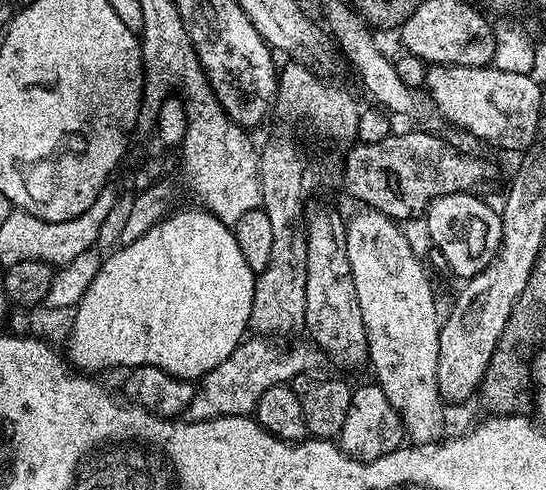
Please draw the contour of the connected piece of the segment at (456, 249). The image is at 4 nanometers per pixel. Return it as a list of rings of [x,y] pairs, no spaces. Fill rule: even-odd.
[[[453,193],[430,202],[424,214],[424,228],[432,245],[442,252],[446,265],[461,279],[475,277],[493,263],[502,240],[502,219],[499,210],[485,205],[474,193]]]

